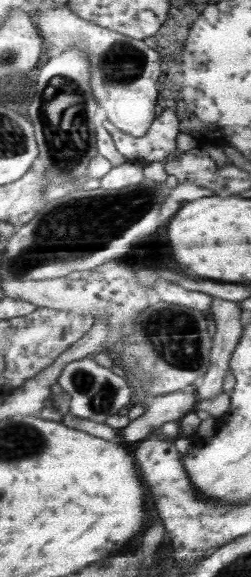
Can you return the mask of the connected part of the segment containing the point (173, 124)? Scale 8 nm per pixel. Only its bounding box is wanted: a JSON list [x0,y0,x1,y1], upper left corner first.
[101,108,182,165]

